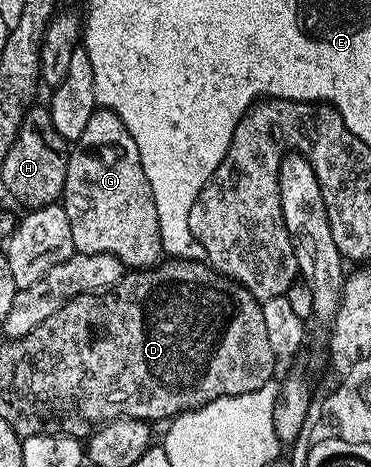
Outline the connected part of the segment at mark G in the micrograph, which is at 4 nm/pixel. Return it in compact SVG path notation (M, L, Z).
M96 110L82 137L75 140L68 152L62 205L70 221L70 237L74 237L79 254L113 255L128 269L154 267L161 262L154 193L150 193L150 181L146 181L138 145L134 145L134 137L130 137L118 113Z

